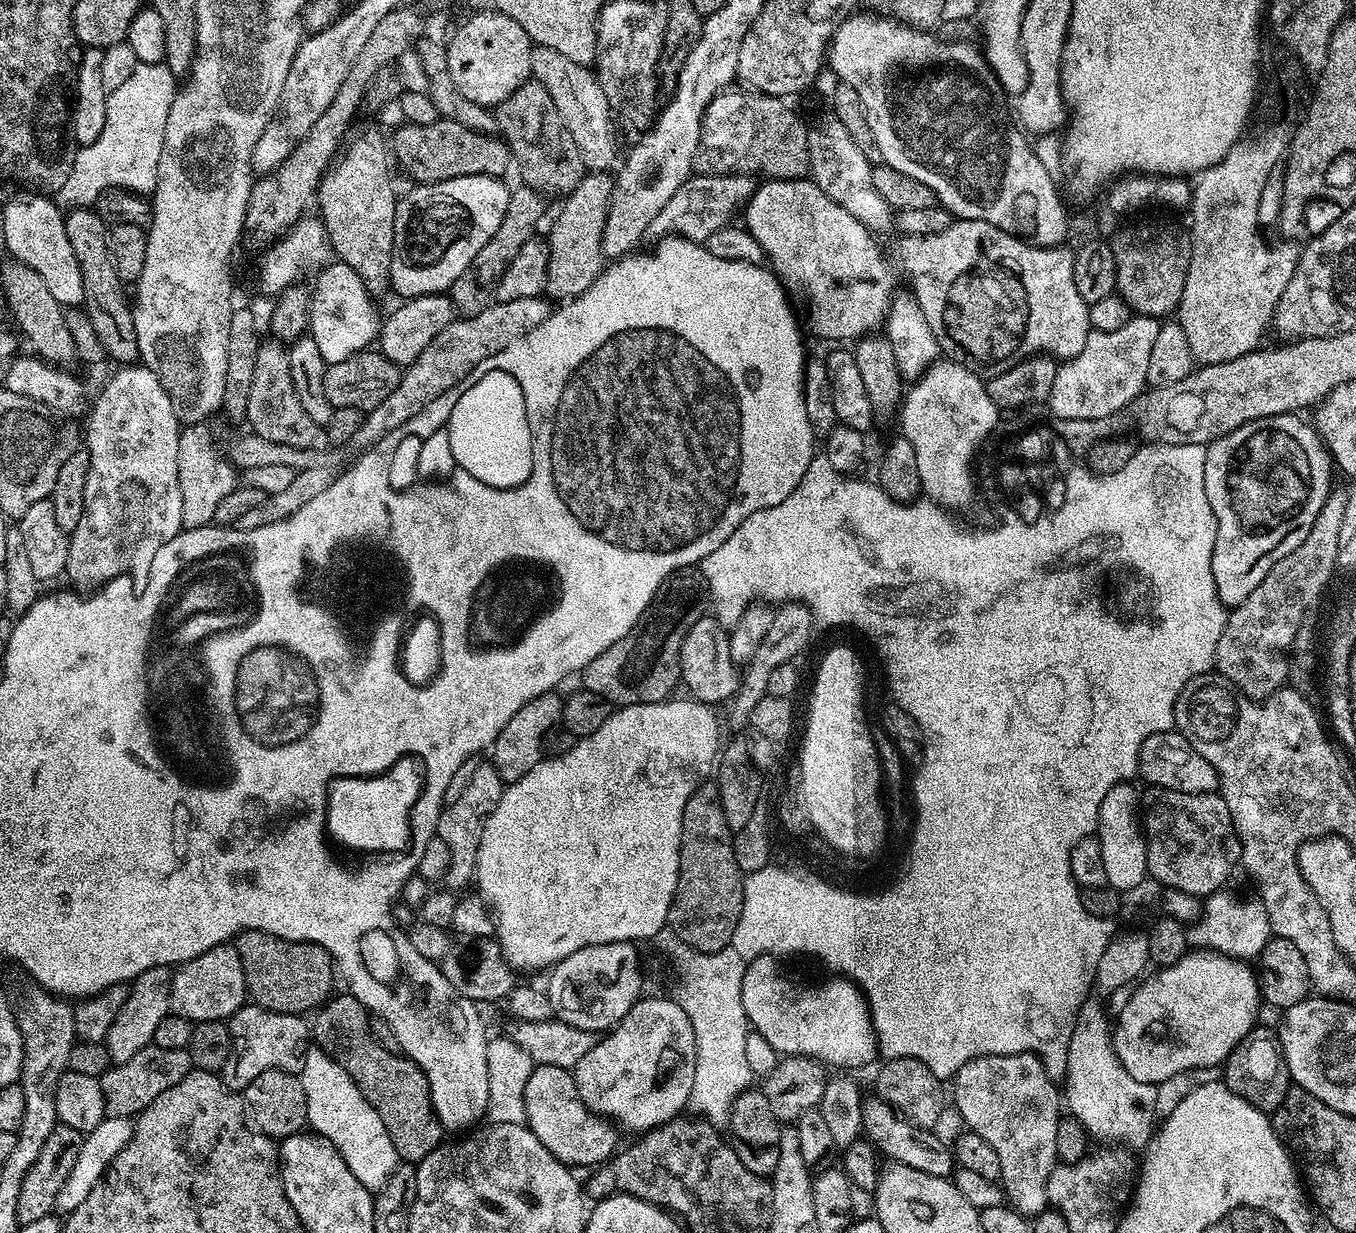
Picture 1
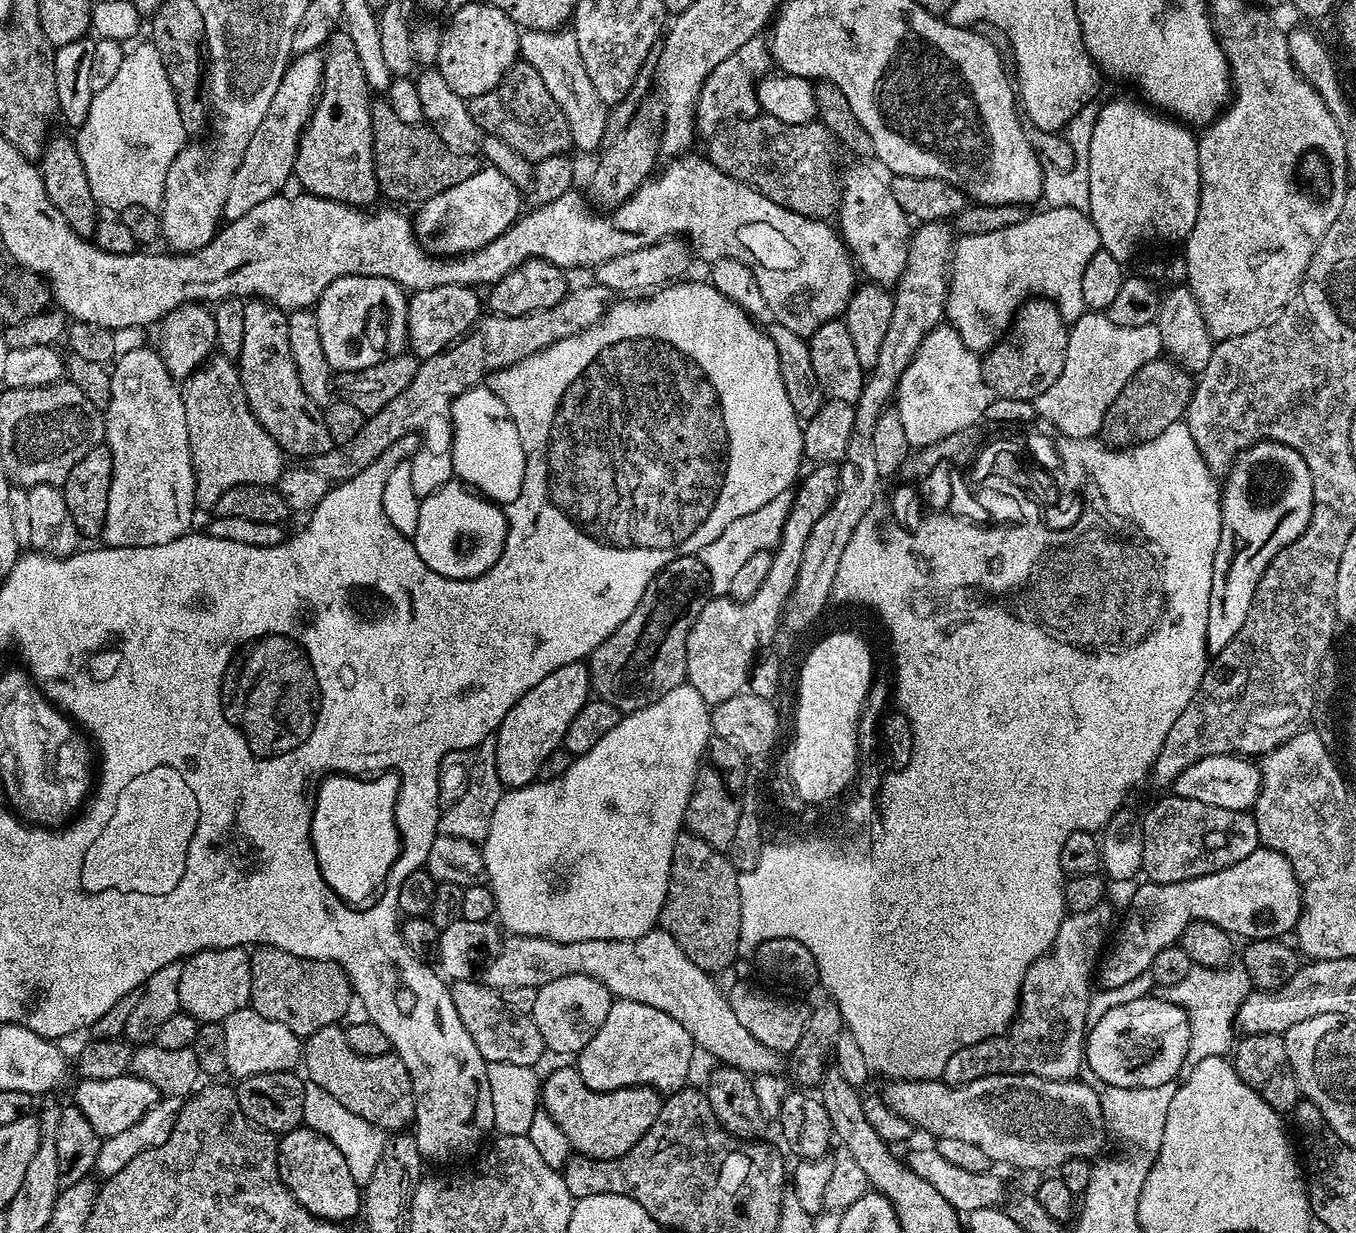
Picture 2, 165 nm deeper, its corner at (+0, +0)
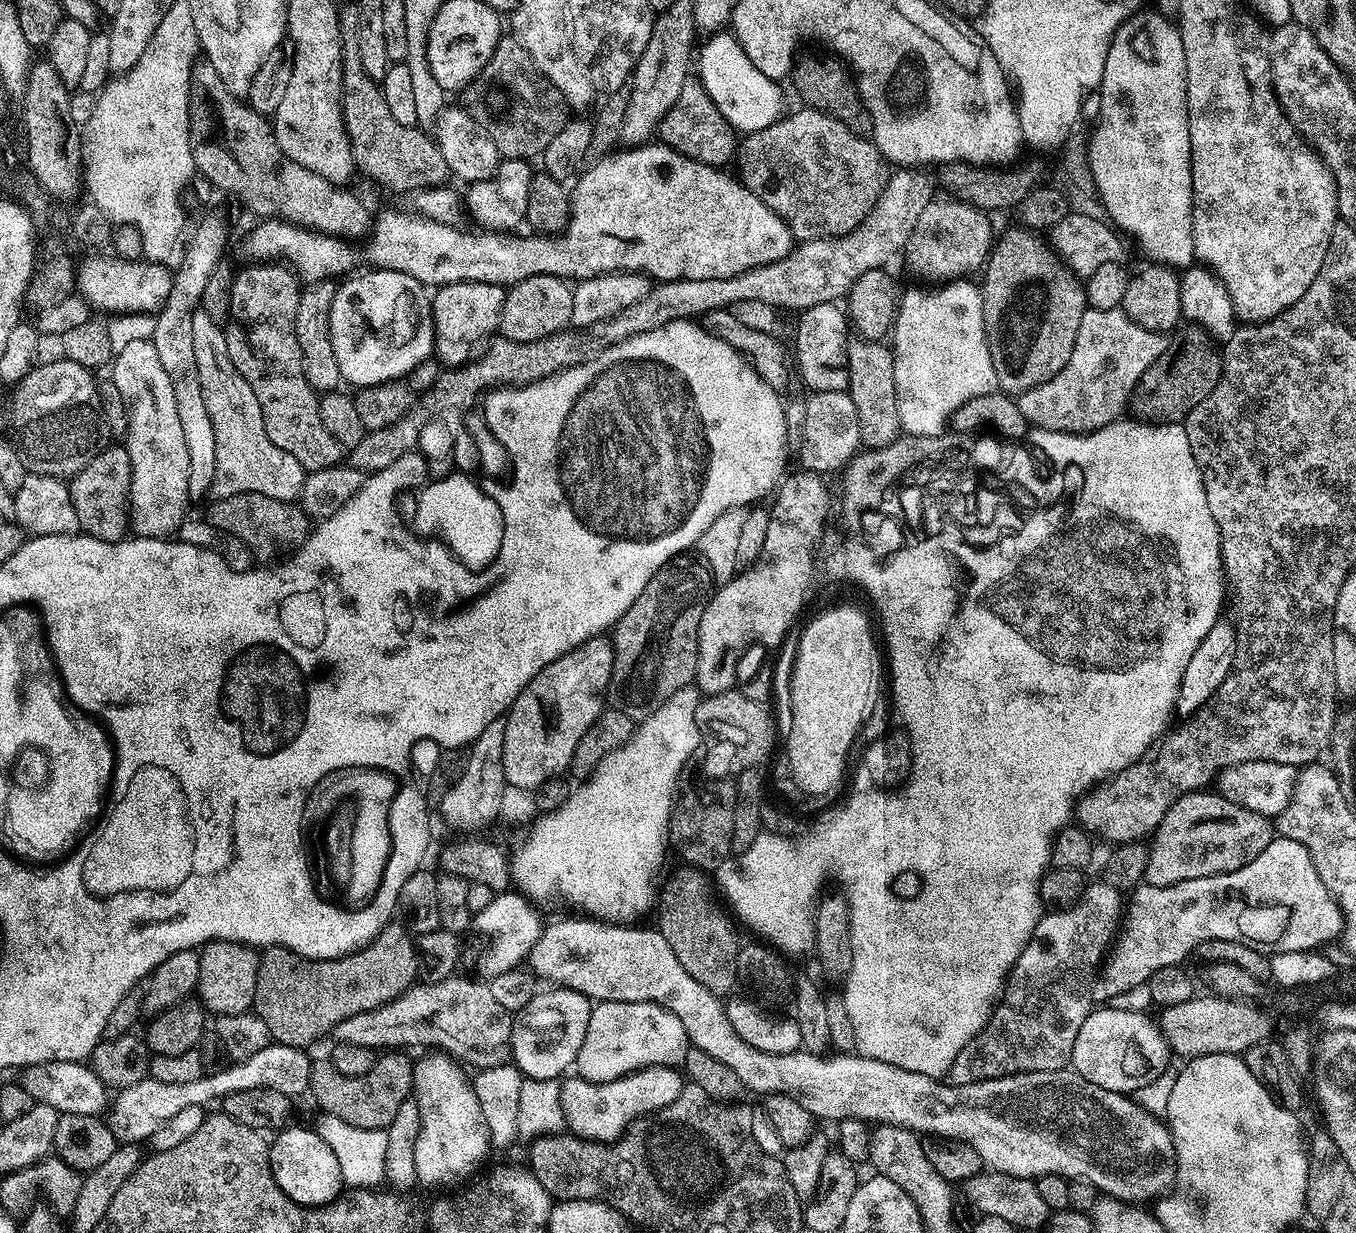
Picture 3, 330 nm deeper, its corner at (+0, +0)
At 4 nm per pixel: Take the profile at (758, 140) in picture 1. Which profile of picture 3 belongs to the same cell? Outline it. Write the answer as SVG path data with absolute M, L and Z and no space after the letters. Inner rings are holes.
M804 106L801 109L739 141L738 160L740 158L740 168L744 171L743 181L770 211L783 218L797 241L846 236L867 218L883 191L886 161L868 136L854 134L854 130L842 126L838 118L830 118L830 114L817 108Z

